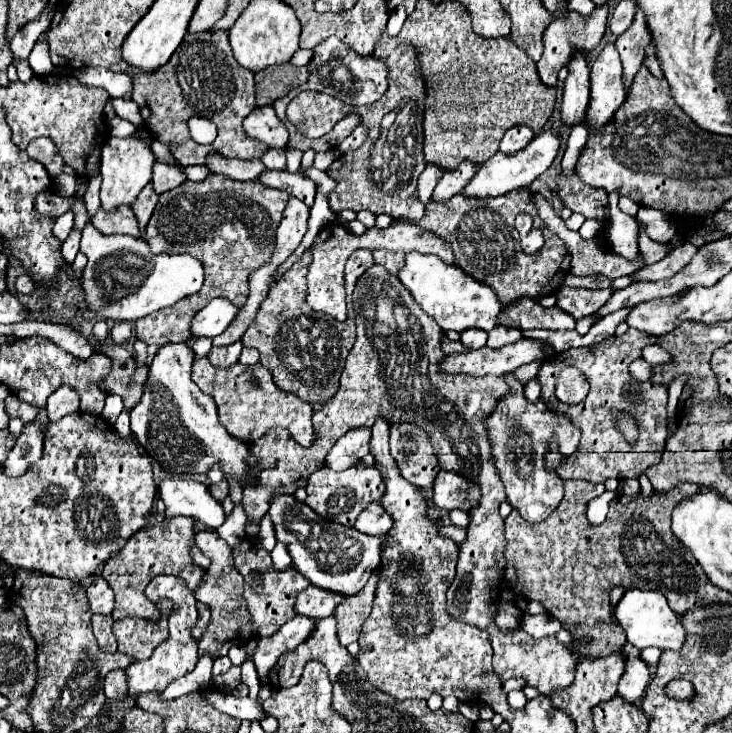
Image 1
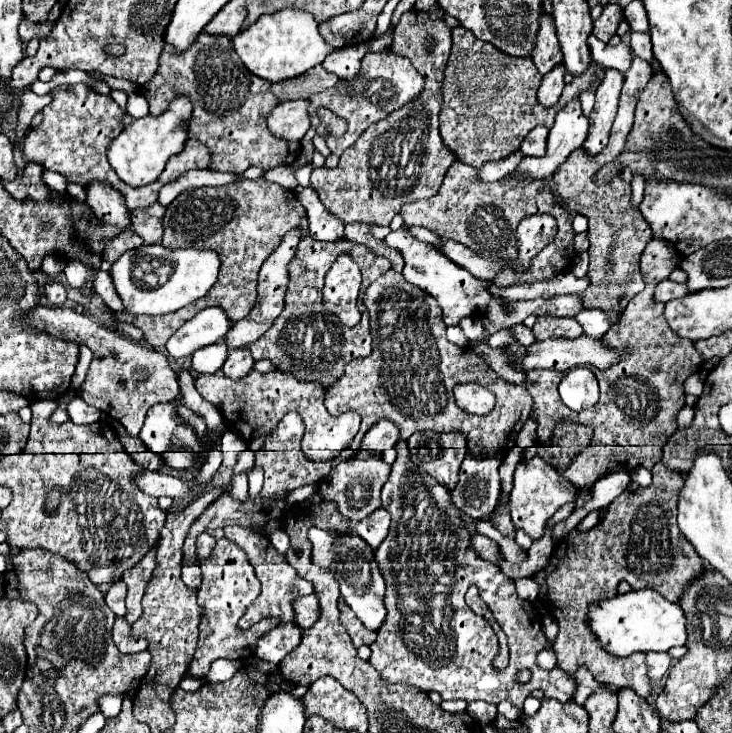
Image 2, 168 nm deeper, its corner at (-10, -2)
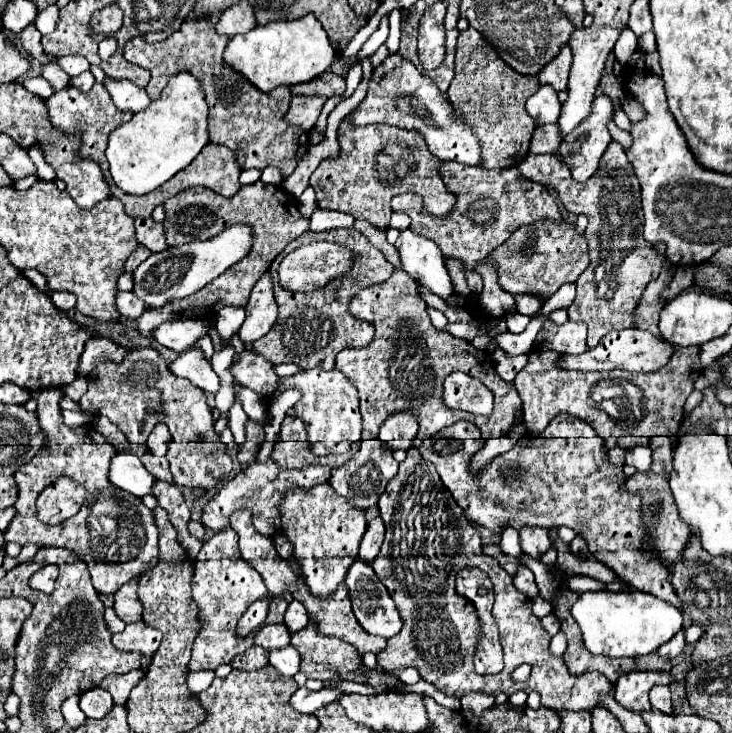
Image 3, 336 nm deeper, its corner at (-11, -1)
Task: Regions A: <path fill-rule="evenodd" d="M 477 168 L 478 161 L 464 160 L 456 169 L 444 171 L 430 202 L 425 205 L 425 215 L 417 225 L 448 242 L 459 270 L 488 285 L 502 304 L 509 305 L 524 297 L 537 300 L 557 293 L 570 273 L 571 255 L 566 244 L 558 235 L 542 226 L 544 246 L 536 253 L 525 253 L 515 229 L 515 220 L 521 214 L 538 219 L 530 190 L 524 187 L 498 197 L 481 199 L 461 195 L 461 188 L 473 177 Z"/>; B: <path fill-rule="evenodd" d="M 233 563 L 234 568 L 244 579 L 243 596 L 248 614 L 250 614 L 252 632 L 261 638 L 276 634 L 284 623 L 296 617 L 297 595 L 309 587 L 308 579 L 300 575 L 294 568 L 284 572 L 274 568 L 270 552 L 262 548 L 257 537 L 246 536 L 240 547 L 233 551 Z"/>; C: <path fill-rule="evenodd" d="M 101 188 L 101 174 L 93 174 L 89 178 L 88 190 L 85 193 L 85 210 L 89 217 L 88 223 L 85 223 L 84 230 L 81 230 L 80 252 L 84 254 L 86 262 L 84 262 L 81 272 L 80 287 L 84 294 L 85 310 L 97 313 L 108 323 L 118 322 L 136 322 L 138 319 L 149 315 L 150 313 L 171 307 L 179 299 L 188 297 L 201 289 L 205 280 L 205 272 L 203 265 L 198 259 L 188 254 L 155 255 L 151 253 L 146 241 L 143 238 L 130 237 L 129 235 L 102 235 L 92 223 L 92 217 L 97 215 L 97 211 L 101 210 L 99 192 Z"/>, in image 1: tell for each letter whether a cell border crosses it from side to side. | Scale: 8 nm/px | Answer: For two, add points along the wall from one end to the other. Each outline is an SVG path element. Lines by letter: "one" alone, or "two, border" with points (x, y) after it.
A: two, border (460, 193), (454, 194), (445, 202), (430, 200)
B: one
C: one

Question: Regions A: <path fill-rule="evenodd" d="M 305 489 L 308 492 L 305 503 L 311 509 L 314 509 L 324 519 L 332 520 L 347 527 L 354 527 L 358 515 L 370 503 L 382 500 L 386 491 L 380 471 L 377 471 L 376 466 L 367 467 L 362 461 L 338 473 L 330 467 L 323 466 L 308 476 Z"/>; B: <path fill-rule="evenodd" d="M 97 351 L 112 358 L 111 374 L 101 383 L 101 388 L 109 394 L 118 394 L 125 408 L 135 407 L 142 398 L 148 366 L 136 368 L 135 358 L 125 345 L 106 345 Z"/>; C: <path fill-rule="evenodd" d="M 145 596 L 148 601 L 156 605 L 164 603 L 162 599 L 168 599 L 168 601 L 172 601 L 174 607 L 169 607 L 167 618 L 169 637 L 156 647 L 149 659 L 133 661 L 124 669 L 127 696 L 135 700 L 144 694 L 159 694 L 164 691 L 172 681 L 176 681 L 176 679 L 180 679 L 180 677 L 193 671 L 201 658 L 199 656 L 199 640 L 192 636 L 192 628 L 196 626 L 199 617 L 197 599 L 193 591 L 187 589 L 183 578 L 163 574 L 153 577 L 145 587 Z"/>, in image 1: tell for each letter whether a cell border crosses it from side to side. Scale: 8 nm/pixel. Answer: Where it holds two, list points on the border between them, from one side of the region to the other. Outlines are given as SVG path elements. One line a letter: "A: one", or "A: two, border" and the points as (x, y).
A: one
B: one
C: one

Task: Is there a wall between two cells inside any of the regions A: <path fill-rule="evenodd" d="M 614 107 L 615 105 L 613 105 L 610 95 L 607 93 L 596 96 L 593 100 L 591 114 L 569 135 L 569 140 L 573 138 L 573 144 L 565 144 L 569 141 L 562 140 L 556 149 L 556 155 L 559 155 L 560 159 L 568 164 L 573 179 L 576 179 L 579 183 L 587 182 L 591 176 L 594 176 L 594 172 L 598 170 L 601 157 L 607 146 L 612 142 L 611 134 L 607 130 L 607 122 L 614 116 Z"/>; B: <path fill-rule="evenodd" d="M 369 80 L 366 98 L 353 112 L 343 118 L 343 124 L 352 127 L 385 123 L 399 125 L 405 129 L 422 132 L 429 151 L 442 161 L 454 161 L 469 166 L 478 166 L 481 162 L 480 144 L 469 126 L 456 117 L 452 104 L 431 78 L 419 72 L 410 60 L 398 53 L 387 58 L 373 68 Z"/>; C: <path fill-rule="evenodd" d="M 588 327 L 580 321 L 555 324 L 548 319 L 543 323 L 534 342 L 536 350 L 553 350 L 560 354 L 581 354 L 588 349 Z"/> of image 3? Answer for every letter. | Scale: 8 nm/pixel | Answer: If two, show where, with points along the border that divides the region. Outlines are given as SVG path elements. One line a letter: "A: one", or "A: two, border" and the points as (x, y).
A: one
B: one
C: one

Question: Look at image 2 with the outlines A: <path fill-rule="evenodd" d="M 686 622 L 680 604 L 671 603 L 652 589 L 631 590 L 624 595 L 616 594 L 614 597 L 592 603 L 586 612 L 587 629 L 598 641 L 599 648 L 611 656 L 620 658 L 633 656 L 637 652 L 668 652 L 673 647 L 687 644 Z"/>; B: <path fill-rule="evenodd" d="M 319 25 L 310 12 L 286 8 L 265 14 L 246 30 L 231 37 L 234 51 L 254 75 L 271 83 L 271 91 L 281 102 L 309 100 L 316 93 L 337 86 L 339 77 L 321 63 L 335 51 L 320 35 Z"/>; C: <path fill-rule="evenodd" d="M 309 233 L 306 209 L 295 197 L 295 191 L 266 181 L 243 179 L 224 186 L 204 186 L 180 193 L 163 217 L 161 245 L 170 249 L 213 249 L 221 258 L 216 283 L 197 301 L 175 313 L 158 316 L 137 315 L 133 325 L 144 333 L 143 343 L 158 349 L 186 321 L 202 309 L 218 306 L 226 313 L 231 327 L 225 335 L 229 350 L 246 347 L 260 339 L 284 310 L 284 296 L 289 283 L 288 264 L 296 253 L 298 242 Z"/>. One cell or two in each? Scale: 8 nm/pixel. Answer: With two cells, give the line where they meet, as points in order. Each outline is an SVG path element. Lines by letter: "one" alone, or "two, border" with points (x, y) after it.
A: one
B: two, border (320, 64), (310, 67), (301, 75), (279, 80), (271, 84)
C: two, border (304, 234), (297, 227), (291, 229), (263, 261), (257, 273), (253, 306), (231, 324)

